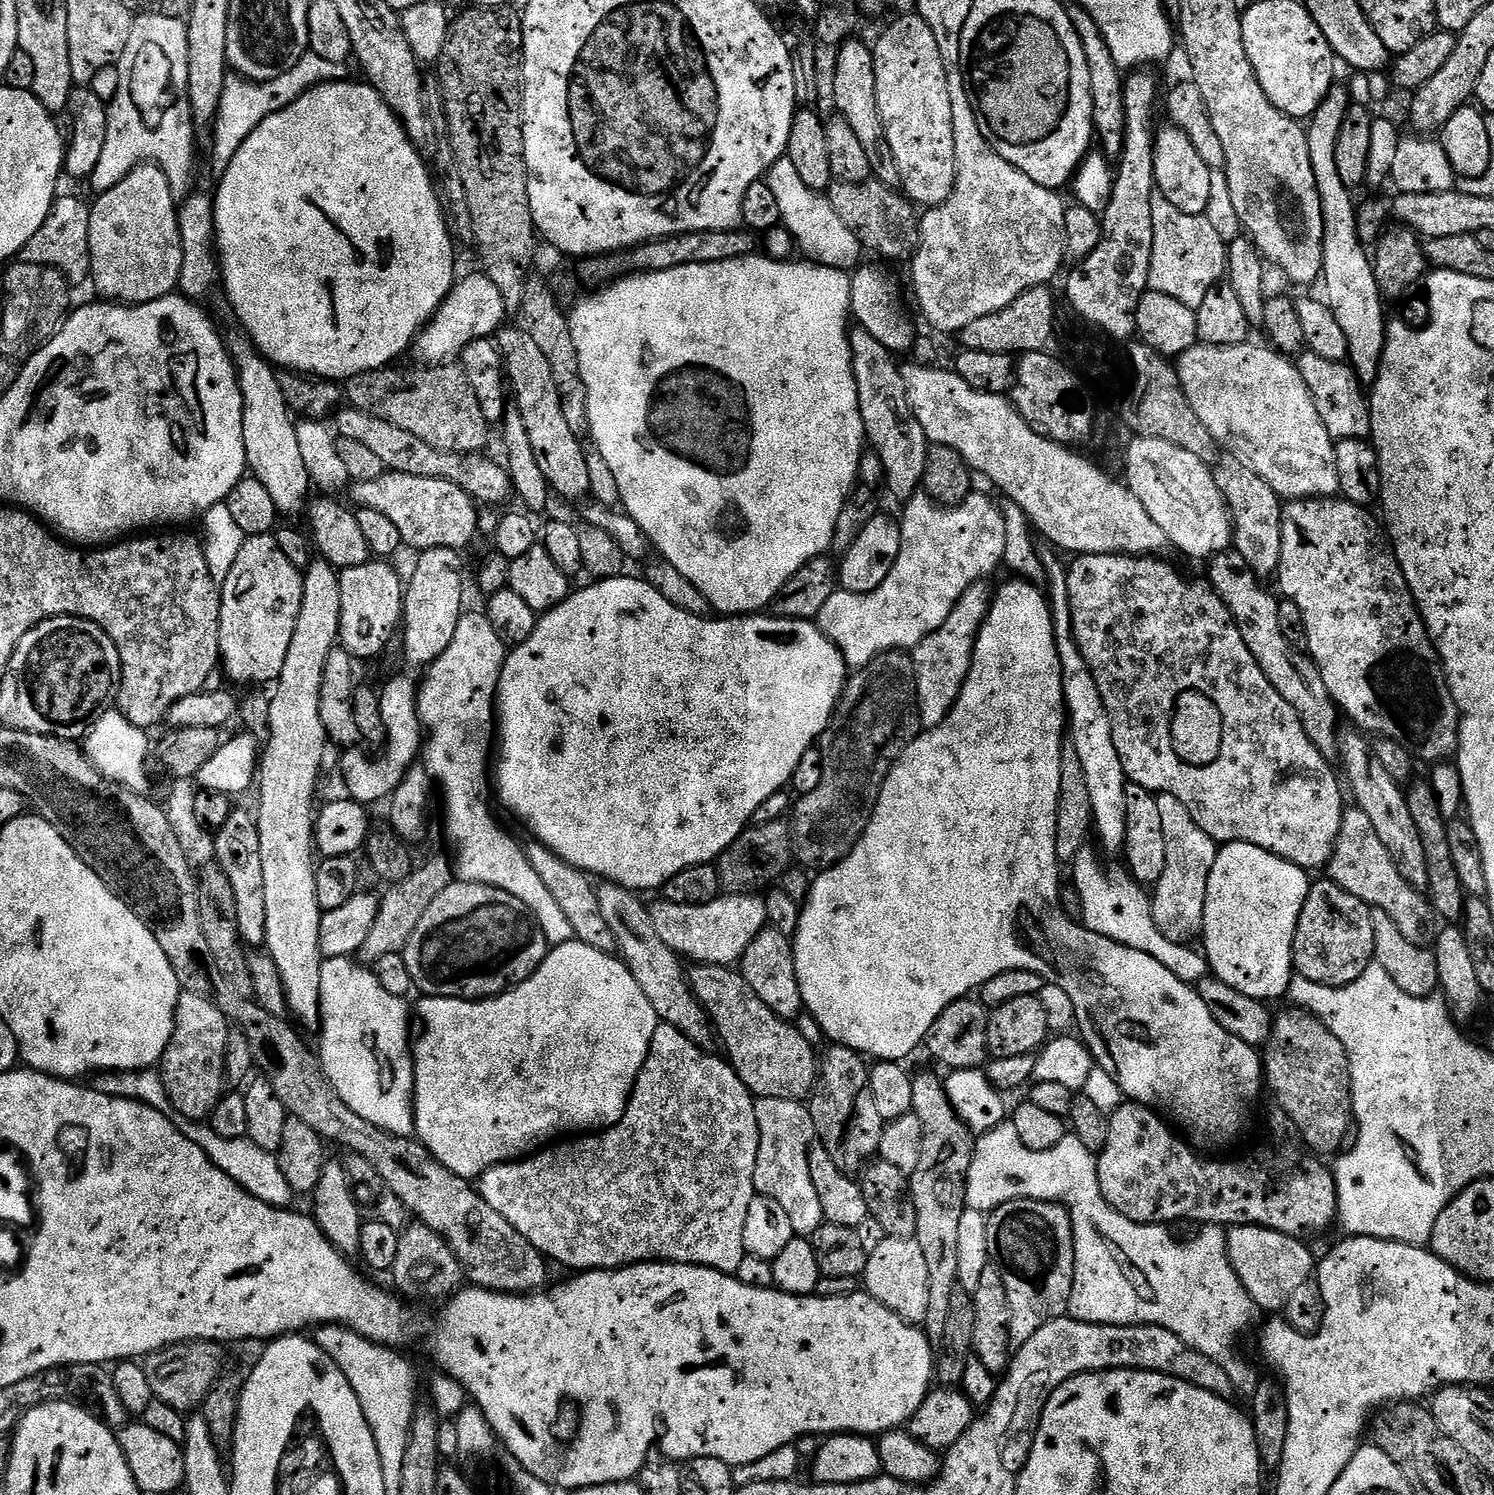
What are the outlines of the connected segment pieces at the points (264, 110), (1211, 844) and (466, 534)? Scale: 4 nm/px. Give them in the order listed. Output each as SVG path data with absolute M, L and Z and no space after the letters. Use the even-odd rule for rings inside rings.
M306 54L286 74L282 74L273 80L258 82L257 80L245 80L243 76L229 75L228 81L224 83L222 90L222 102L216 111L214 129L216 133L212 136L212 152L220 166L226 166L238 154L242 142L250 138L250 134L270 114L278 114L286 106L290 106L304 92L309 92L317 84L335 84L349 79L348 64L335 64L326 62L326 58L318 58Z
M1157 795L1156 801L1162 817L1162 835L1166 838L1166 870L1162 870L1162 878L1151 893L1154 922L1170 942L1191 945L1192 939L1204 931L1206 882L1210 882L1210 870L1214 870L1218 845L1194 822L1190 810L1178 798Z
M385 470L382 478L374 478L374 482L353 483L351 492L353 505L386 514L386 518L394 522L398 534L402 534L404 544L415 550L436 547L464 550L478 536L477 505L471 496L449 480L414 478L414 474Z

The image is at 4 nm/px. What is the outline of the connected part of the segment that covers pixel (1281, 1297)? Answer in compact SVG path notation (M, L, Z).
M1237 1224L1227 1229L1228 1257L1234 1266L1234 1272L1244 1286L1257 1309L1264 1308L1268 1314L1280 1314L1285 1308L1286 1319L1298 1332L1315 1333L1324 1319L1324 1304L1320 1301L1320 1288L1314 1279L1318 1267L1317 1257L1312 1257L1312 1252L1307 1248L1303 1239L1287 1236L1278 1230L1263 1228L1257 1224Z

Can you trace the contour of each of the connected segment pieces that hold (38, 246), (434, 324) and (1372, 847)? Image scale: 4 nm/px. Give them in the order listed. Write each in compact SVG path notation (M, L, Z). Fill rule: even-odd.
M59 195L52 204L42 229L38 230L30 238L19 254L19 261L28 265L42 265L47 268L58 270L69 285L76 287L82 283L86 284L91 275L90 268L90 244L89 224L91 207L85 200L82 201L74 196Z
M475 271L465 280L463 277L452 285L442 306L436 309L431 320L416 335L410 352L411 355L416 355L417 365L431 366L455 361L463 348L470 346L470 342L495 337L496 333L505 327L504 319L509 313L502 302L502 294L498 294L498 286L494 286L494 282L490 282L490 278L484 275L483 271Z
M1348 806L1344 809L1342 826L1336 839L1336 852L1326 866L1326 876L1342 886L1342 890L1354 894L1354 898L1385 912L1410 942L1427 945L1433 939L1438 928L1438 916L1431 899L1421 889L1406 882L1402 874L1398 874L1398 866L1394 866L1390 850L1382 846L1370 818L1366 818L1366 814L1358 807Z

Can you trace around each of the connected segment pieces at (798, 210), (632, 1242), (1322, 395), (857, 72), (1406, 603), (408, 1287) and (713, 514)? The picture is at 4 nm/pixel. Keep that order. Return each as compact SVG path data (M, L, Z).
M786 158L774 162L766 181L778 198L783 227L792 233L793 241L798 245L799 251L801 248L806 255L817 256L828 264L845 264L848 270L855 269L861 263L862 246L850 230L850 226L846 226L846 222L838 218L834 206L830 206L827 195L815 192L802 182L792 162Z
M663 1022L657 1023L654 1038L650 1042L650 1050L646 1054L646 1062L632 1088L632 1096L628 1099L626 1114L622 1114L622 1118L613 1128L605 1128L595 1134L564 1138L527 1158L494 1165L478 1177L481 1198L490 1206L494 1206L494 1210L498 1210L498 1214L502 1214L502 1218L506 1218L506 1222L510 1222L510 1226L514 1226L514 1230L518 1230L522 1238L529 1240L539 1252L544 1253L549 1261L557 1260L568 1268L576 1268L572 1270L577 1273L592 1272L595 1268L624 1268L627 1264L671 1262L697 1264L719 1272L735 1274L746 1254L742 1242L746 1213L750 1211L750 1202L758 1194L754 1186L754 1166L760 1131L754 1114L756 1100L752 1091L744 1085L742 1078L738 1078L738 1074L727 1059L719 1055L711 1056L712 1054L711 1051L699 1048L690 1038L686 1038L682 1030Z
M1307 350L1300 353L1295 361L1297 370L1314 398L1314 410L1322 418L1322 426L1330 434L1333 442L1337 440L1368 440L1372 434L1372 406L1365 385L1356 377L1356 371L1348 362L1330 362L1330 358L1321 358Z
M849 38L838 50L838 66L834 70L836 112L842 118L846 118L848 125L854 129L854 135L860 139L864 153L870 162L873 177L882 181L888 188L899 189L901 183L898 162L894 162L894 150L890 150L890 142L886 142L886 130L878 114L872 48L856 39Z
M1313 498L1310 500L1290 500L1287 501L1282 507L1282 554L1280 555L1280 571L1278 573L1278 581L1280 580L1280 588L1278 587L1278 592L1283 599L1294 602L1294 606L1298 606L1298 610L1302 610L1302 622L1304 623L1304 633L1308 639L1306 645L1306 651L1309 656L1311 656L1313 662L1318 666L1318 670L1322 674L1322 682L1326 682L1326 690L1330 690L1332 695L1332 701L1336 703L1337 709L1341 713L1343 711L1350 719L1353 720L1355 727L1359 729L1361 733L1369 734L1368 732L1373 732L1373 737L1383 738L1385 740L1393 740L1398 742L1403 748L1407 748L1409 752L1412 753L1413 757L1417 761L1420 760L1432 760L1431 762L1444 762L1449 758L1455 757L1457 748L1460 747L1460 711L1456 709L1456 703L1452 697L1452 691L1448 685L1448 679L1444 676L1444 667L1440 664L1440 655L1436 653L1435 646L1432 645L1432 640L1428 637L1428 628L1424 625L1424 620L1420 616L1420 611L1416 609L1416 600L1412 596L1411 590L1408 588L1408 583L1406 578L1402 574L1400 569L1400 563L1396 557L1395 552L1392 551L1392 545L1390 543L1389 537L1385 535L1382 531L1382 524L1379 524L1374 517L1371 516L1369 509L1362 504L1352 504L1350 501L1343 498Z
M412 1222L400 1232L398 1255L390 1279L396 1283L395 1291L401 1297L429 1296L430 1299L439 1301L453 1295L465 1283L466 1277L464 1267L444 1237L421 1222Z
M753 254L743 256L737 260L727 260L726 262L710 262L709 264L687 264L678 266L674 270L662 270L661 272L641 272L639 274L629 274L607 286L596 290L593 296L588 296L585 300L580 300L573 306L572 312L567 313L568 325L574 338L574 346L578 350L578 366L582 370L582 382L586 382L586 394L588 395L588 417L590 418L590 440L594 448L602 454L610 469L614 472L614 479L618 482L620 491L620 504L623 511L627 512L634 522L638 522L640 531L648 537L651 547L656 548L661 557L669 560L678 570L678 574L686 574L698 590L708 599L709 605L713 609L717 608L717 613L729 616L739 616L741 614L756 614L761 610L767 609L771 605L774 594L786 586L786 582L806 562L810 562L815 556L823 556L832 547L832 535L834 534L834 522L838 522L838 514L842 514L844 503L852 495L852 489L858 483L860 475L860 457L866 451L866 433L862 414L858 406L858 386L854 382L854 370L852 369L852 351L848 341L850 331L850 313L852 311L852 278L846 271L835 272L832 268L819 268L812 264L792 264L793 262L781 262L771 258L759 260L759 255Z

